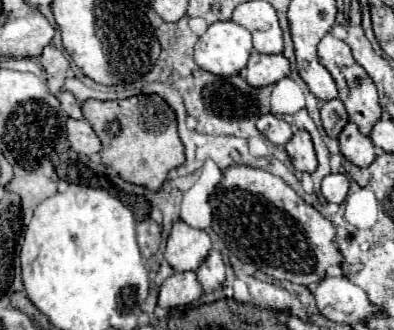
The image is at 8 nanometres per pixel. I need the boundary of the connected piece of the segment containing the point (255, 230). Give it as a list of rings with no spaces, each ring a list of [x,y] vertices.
[[[246,165],[226,169],[220,191],[212,197],[212,213],[214,231],[226,241],[230,253],[244,263],[254,261],[262,273],[278,281],[316,287],[326,277],[330,265],[342,265],[344,261],[334,243],[336,227],[332,221],[268,171]]]

